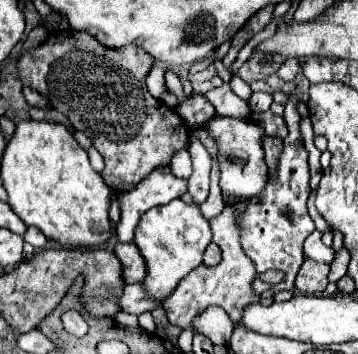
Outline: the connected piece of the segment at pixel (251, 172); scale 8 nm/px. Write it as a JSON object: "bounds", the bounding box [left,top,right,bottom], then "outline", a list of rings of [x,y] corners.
{"bounds":[205,117,267,203],"outline":[[[215,117],[205,123],[209,135],[219,145],[219,167],[221,167],[221,189],[225,199],[231,203],[235,199],[249,199],[263,191],[267,185],[267,163],[263,153],[263,135],[265,131],[249,119],[231,119]]]}

